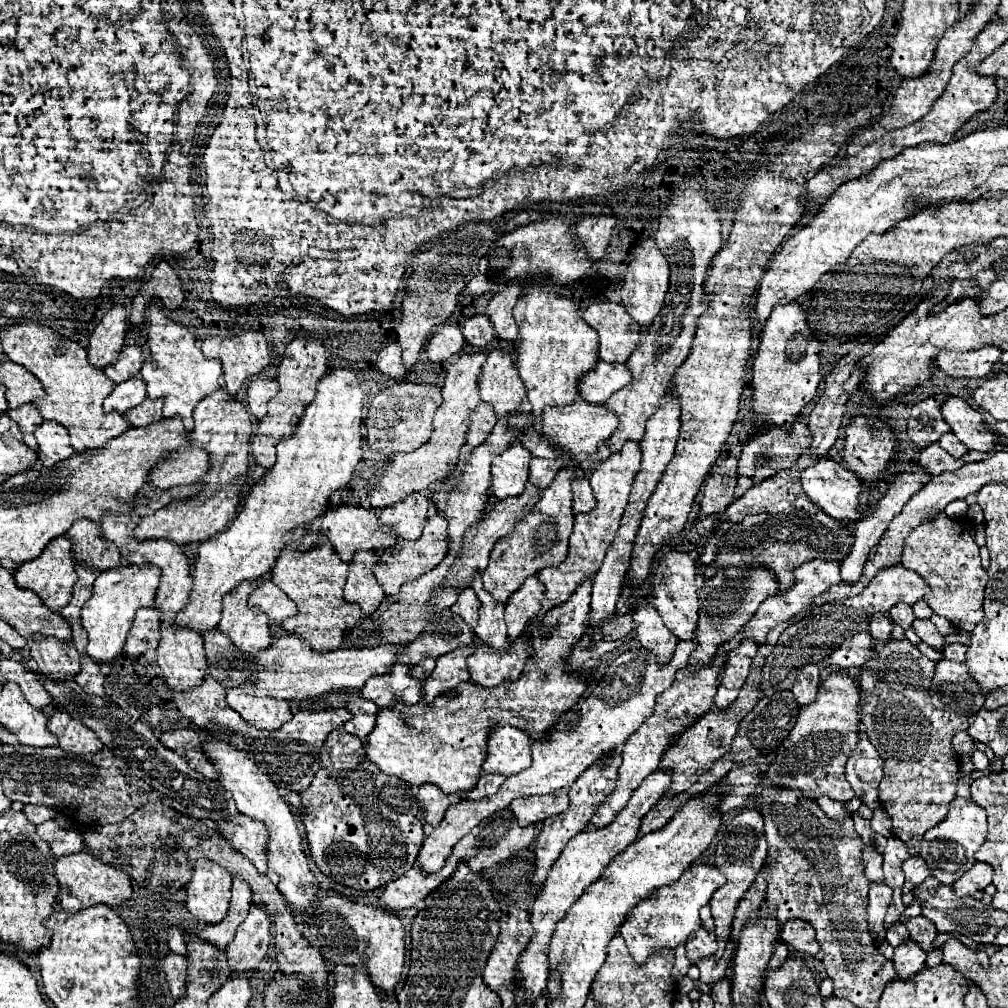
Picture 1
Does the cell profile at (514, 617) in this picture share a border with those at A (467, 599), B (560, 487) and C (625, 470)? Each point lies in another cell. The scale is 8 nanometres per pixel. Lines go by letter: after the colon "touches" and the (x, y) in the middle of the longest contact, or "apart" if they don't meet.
A: apart
B: touches (519, 586)
C: touches (542, 584)

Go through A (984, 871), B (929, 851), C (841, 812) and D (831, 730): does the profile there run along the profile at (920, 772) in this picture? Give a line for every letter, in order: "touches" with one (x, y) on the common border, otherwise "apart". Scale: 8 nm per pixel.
A: apart
B: touches (943, 818)
C: apart
D: touches (858, 714)

